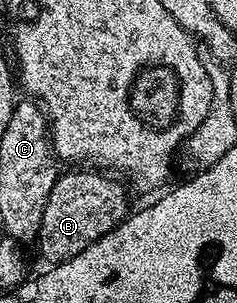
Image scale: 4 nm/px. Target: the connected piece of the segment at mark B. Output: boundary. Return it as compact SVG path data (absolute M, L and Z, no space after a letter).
M94 168L67 170L70 170L67 174L66 171L59 173L48 196L48 204L44 204L44 220L40 220L36 247L46 264L67 262L72 256L80 256L84 248L96 244L108 231L125 222L131 209L126 190L117 182L117 177L109 178L106 175L109 173Z

